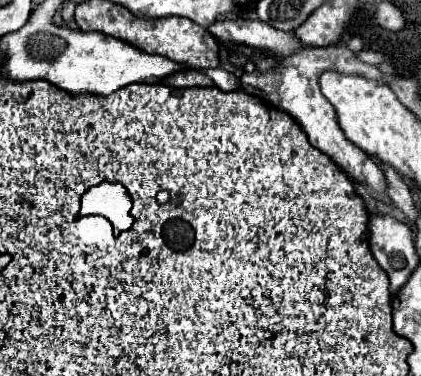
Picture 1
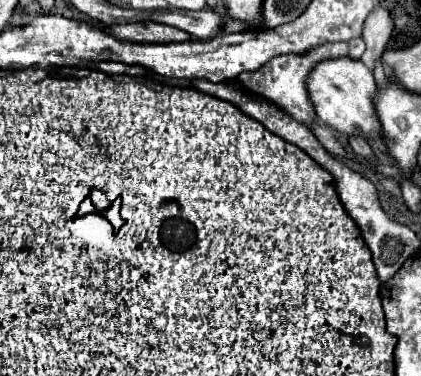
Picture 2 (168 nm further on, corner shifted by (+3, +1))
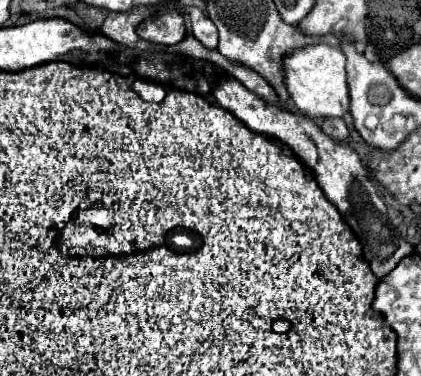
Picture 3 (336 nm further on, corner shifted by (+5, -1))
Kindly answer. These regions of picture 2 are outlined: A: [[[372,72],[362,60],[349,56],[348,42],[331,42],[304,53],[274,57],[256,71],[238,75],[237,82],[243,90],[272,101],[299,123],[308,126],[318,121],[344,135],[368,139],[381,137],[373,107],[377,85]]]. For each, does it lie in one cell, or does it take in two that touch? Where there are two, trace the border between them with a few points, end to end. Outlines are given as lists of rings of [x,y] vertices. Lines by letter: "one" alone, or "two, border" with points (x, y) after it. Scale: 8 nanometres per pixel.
A: two, border (348, 56), (325, 58), (310, 70), (305, 88), (316, 120)

